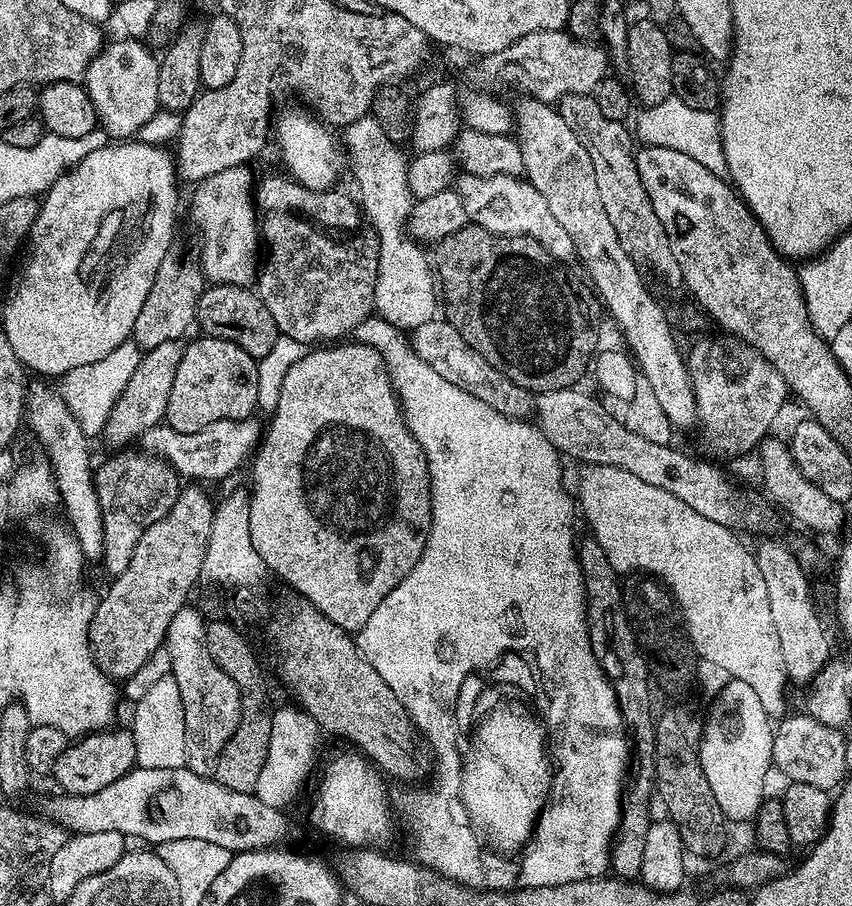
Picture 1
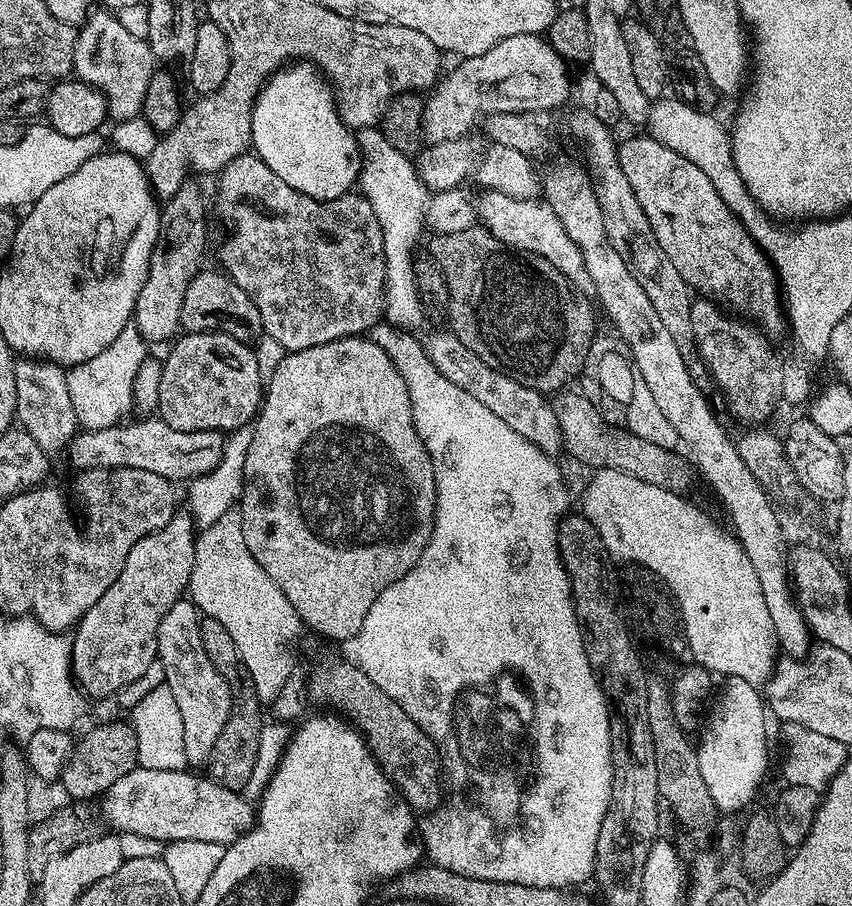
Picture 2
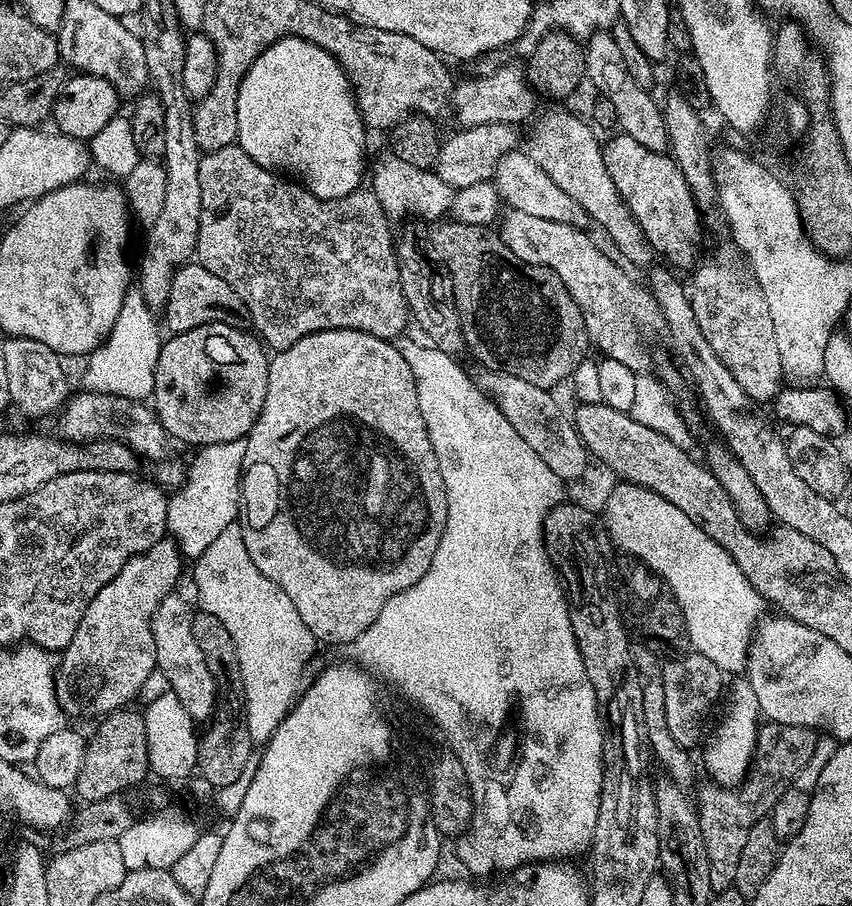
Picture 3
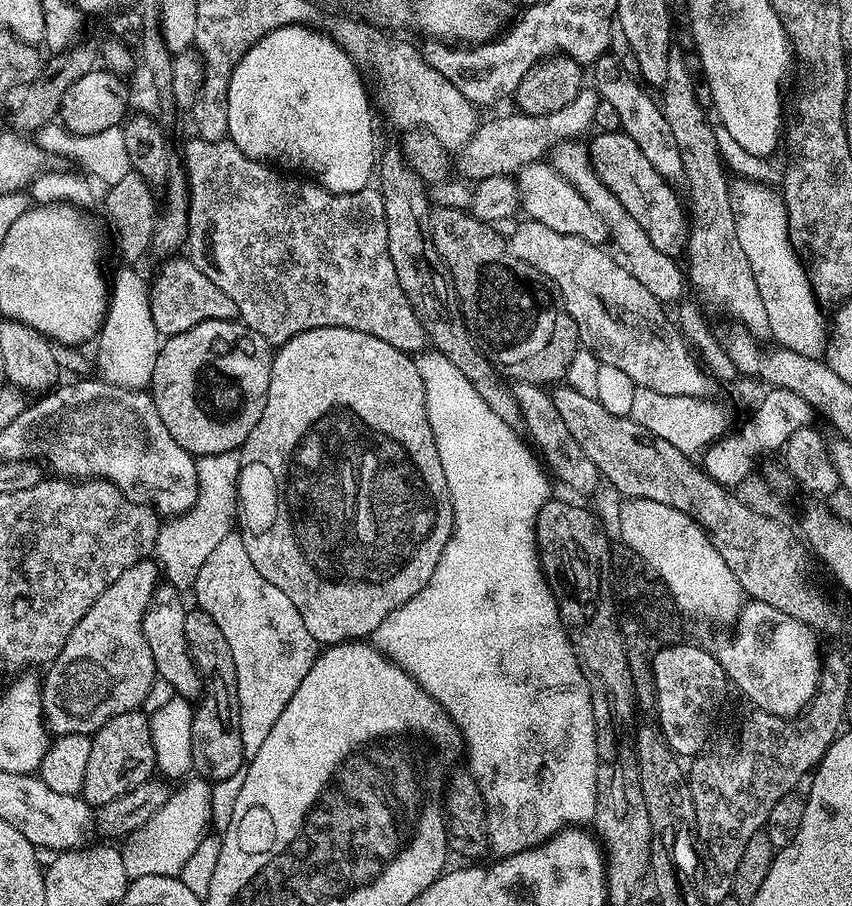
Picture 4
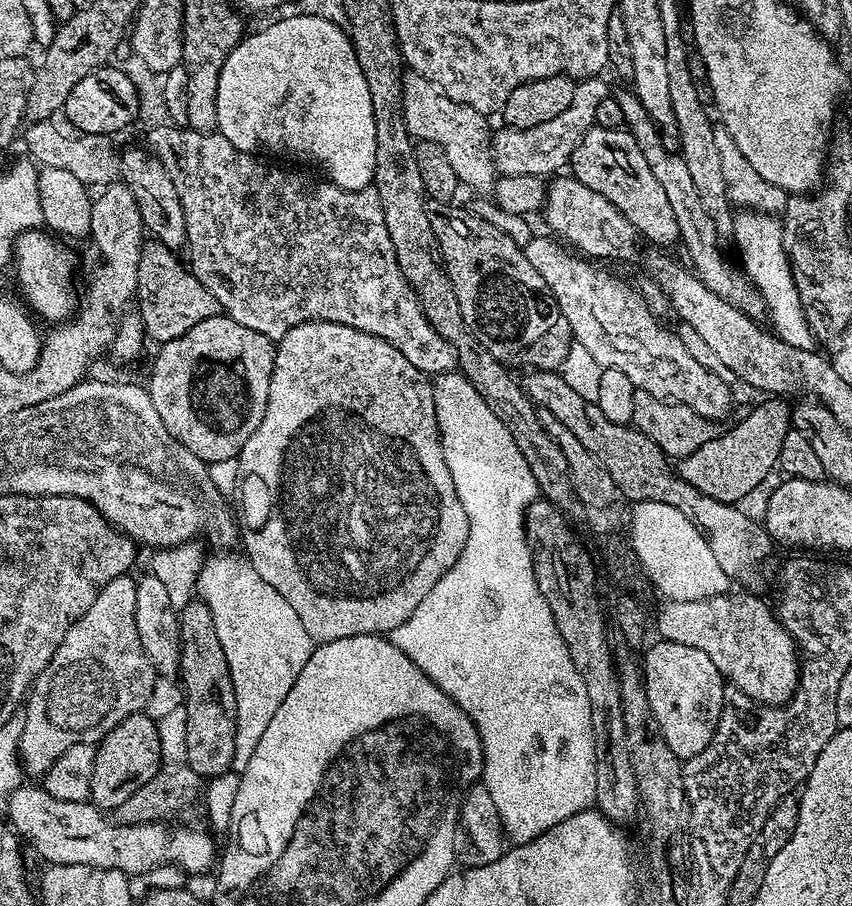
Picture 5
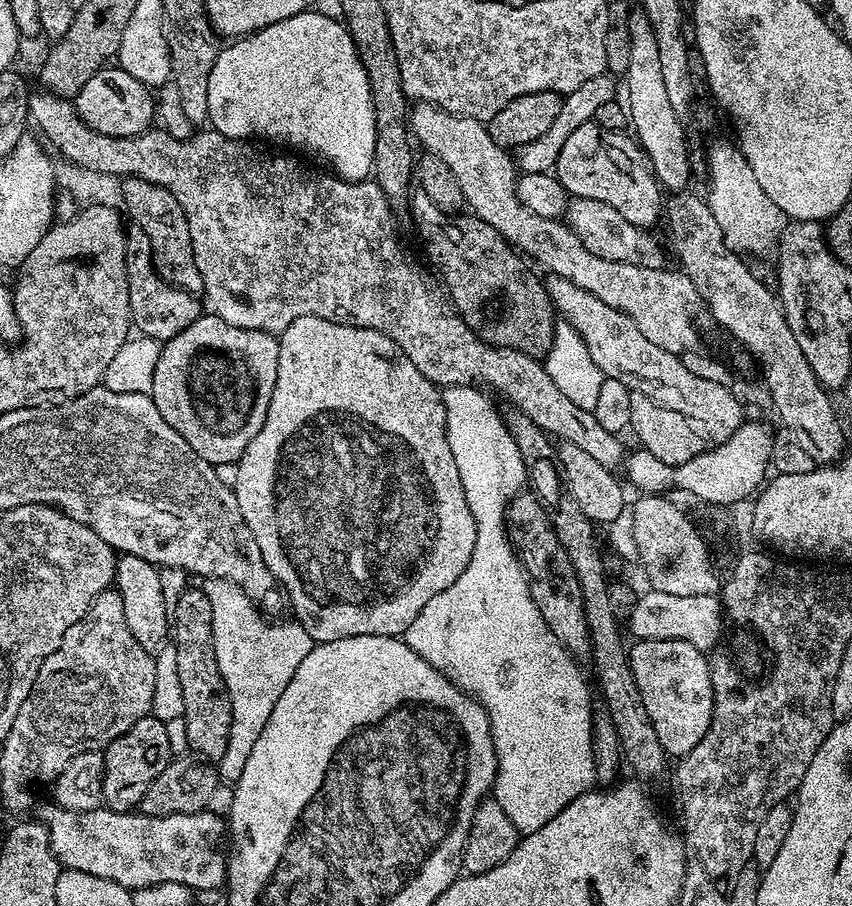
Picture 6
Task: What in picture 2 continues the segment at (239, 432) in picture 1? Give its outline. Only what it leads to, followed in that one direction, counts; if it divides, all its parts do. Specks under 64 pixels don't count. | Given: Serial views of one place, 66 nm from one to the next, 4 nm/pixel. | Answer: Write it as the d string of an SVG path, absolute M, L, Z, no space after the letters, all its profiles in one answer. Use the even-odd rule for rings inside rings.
M140 418L137 424L128 423L96 426L88 430L92 432L77 433L66 450L66 456L80 472L88 468L133 468L162 474L173 482L191 482L197 476L206 475L218 466L222 458L225 437L219 432L174 430L174 426L159 418Z

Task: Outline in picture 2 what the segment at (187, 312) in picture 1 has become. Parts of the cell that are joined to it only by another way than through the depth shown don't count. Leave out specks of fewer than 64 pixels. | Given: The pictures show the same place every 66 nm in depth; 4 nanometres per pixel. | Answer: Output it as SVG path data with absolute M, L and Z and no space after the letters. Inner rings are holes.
M185 180L169 200L163 201L160 237L150 258L148 277L138 294L134 326L145 342L152 346L163 340L171 341L181 331L182 298L186 298L186 286L190 286L203 265L200 263L204 260L204 247L208 244L208 220L204 217L204 196L194 180Z

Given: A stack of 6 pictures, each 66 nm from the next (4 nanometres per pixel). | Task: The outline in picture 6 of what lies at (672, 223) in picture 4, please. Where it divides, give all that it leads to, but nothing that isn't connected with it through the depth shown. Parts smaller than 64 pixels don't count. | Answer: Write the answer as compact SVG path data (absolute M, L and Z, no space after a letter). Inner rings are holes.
M596 123L583 124L566 138L554 175L569 197L594 198L614 206L626 222L645 230L662 220L662 185L649 164L645 151L627 131L602 130Z

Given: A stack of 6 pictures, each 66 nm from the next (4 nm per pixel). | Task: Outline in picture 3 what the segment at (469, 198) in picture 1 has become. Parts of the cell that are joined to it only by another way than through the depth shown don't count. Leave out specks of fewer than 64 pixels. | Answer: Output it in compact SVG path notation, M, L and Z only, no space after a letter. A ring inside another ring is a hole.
M515 210L507 213L508 221L501 223L498 235L502 242L522 262L548 268L570 290L570 298L578 306L584 319L589 341L601 353L601 357L623 362L637 374L649 371L652 356L644 341L644 328L661 323L656 300L647 287L635 284L590 237L583 227L562 222L550 222L550 218L534 218L534 214L522 214Z

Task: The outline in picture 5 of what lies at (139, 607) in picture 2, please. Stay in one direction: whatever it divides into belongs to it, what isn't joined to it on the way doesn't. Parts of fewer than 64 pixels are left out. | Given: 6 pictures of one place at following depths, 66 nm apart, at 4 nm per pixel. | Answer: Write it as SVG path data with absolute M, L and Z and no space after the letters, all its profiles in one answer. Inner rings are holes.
M125 574L106 582L106 586L94 598L94 606L66 630L62 646L50 658L50 662L32 685L22 710L24 732L20 736L20 762L25 773L43 778L70 750L70 746L79 744L99 745L101 740L121 724L130 714L145 711L147 700L152 697L158 677L156 668L148 661L146 650L142 650L142 638L138 638L136 621L136 580Z

